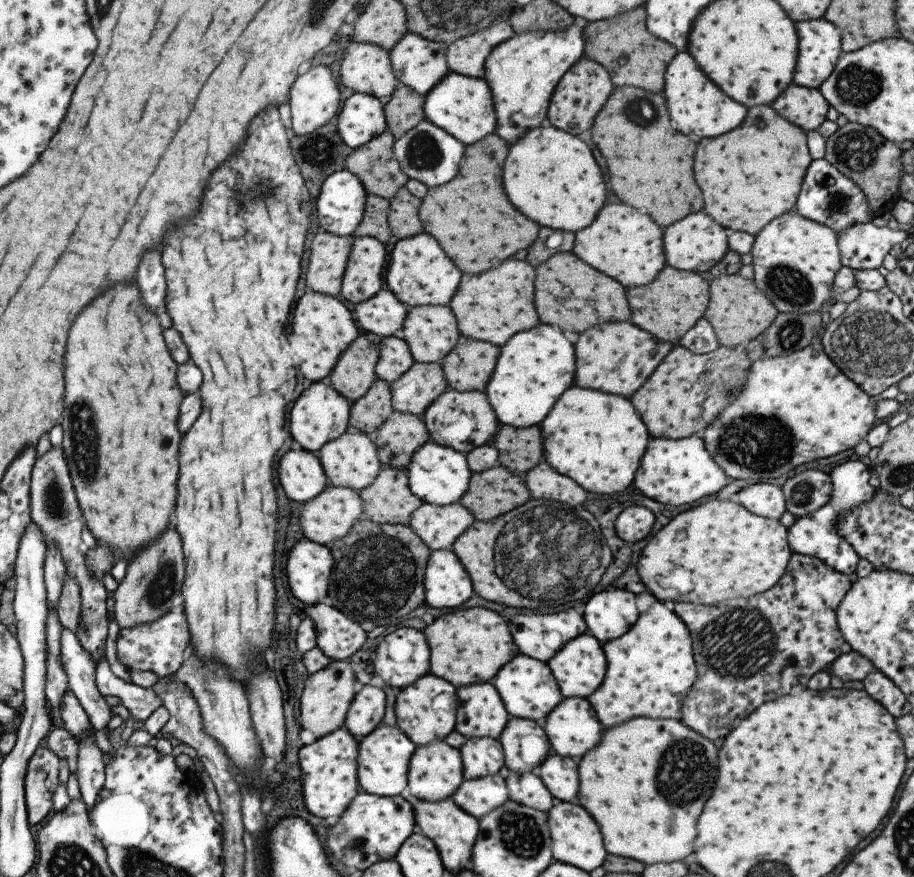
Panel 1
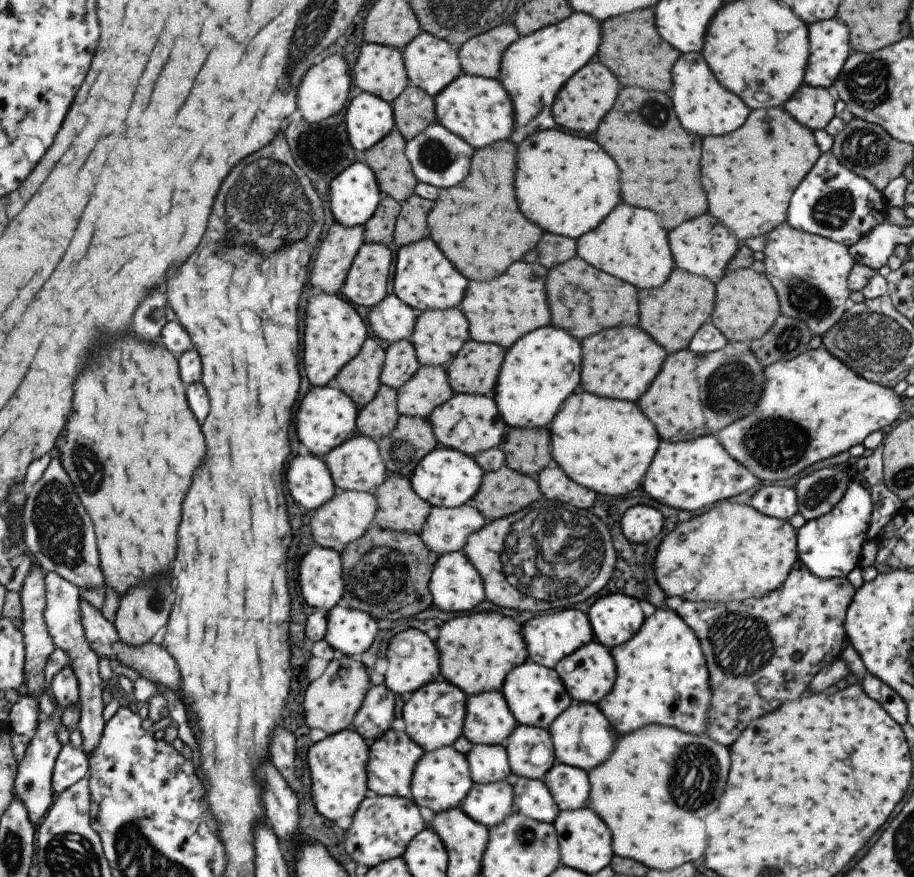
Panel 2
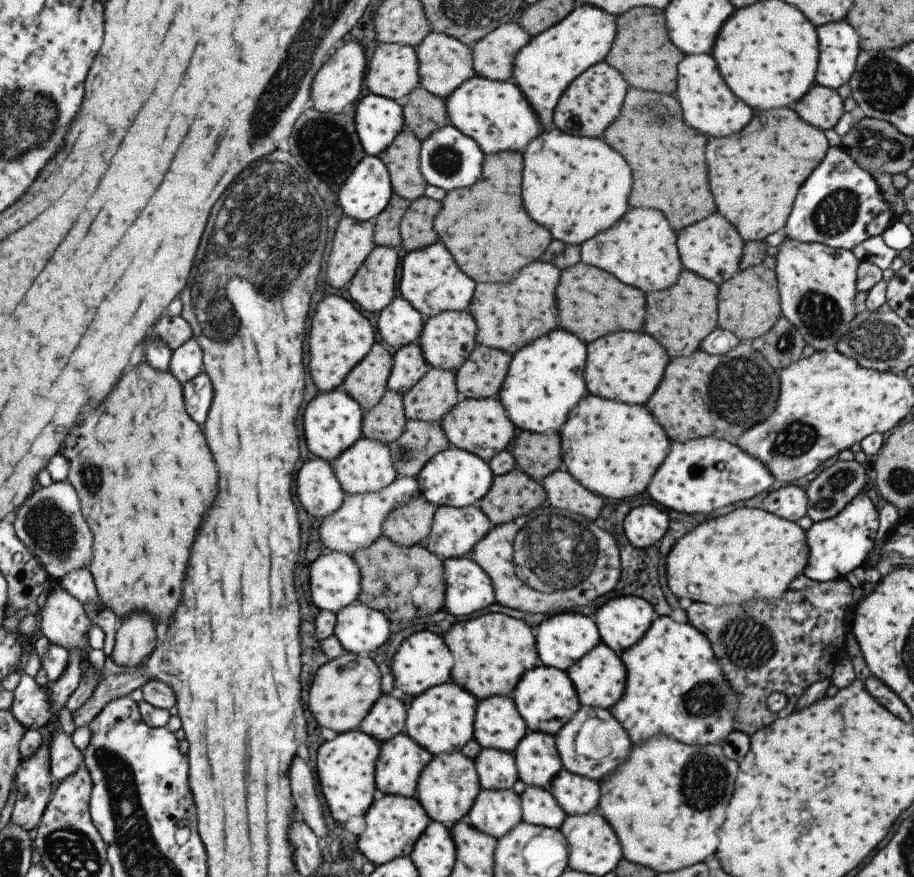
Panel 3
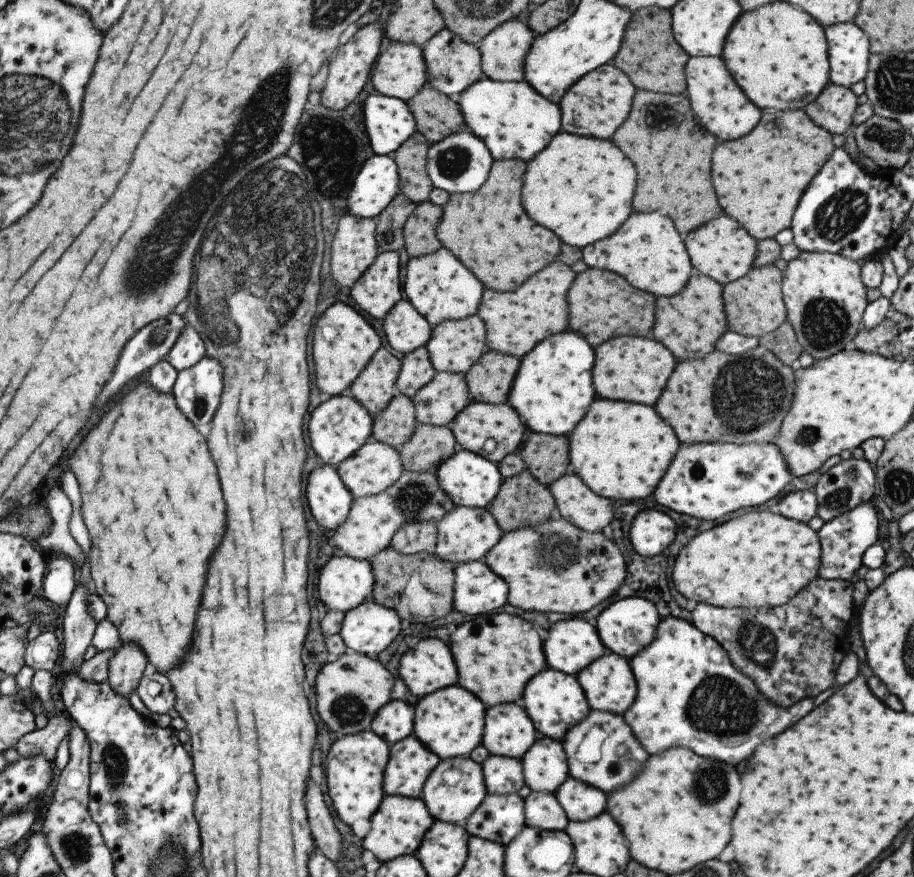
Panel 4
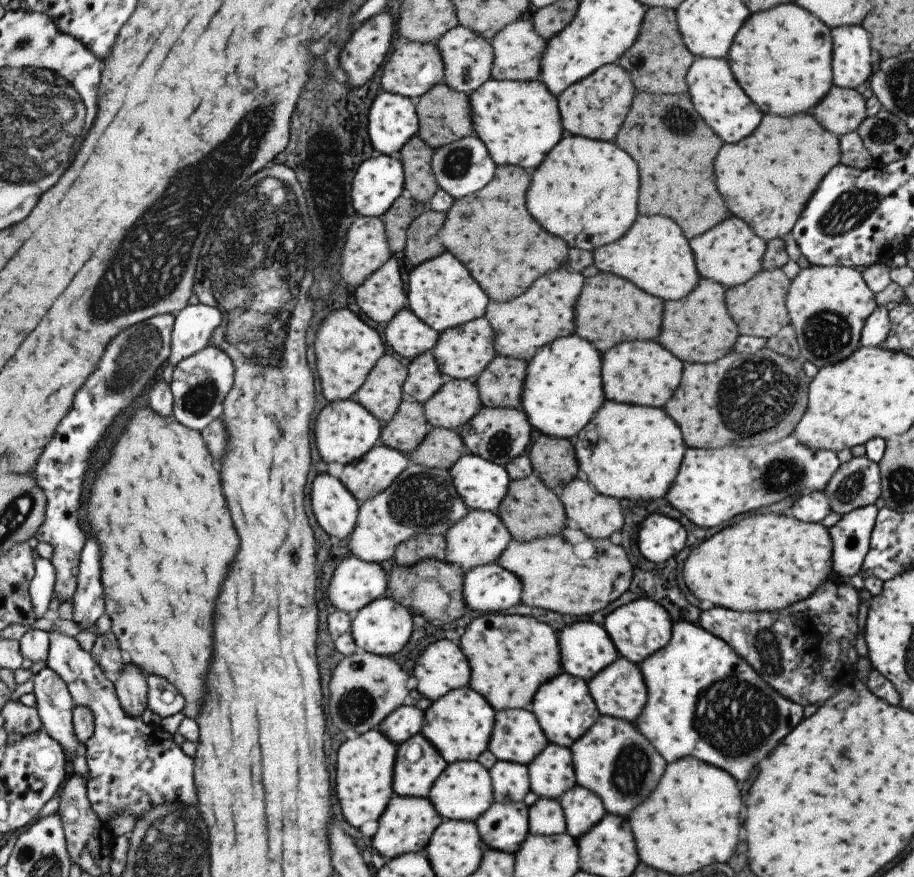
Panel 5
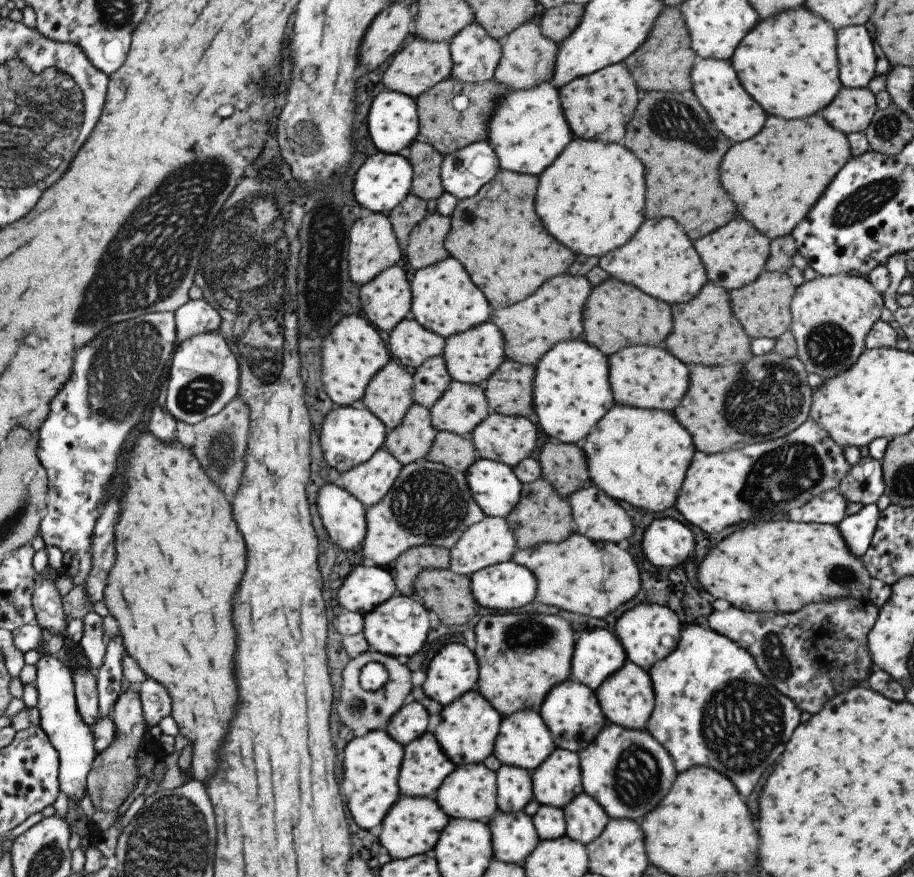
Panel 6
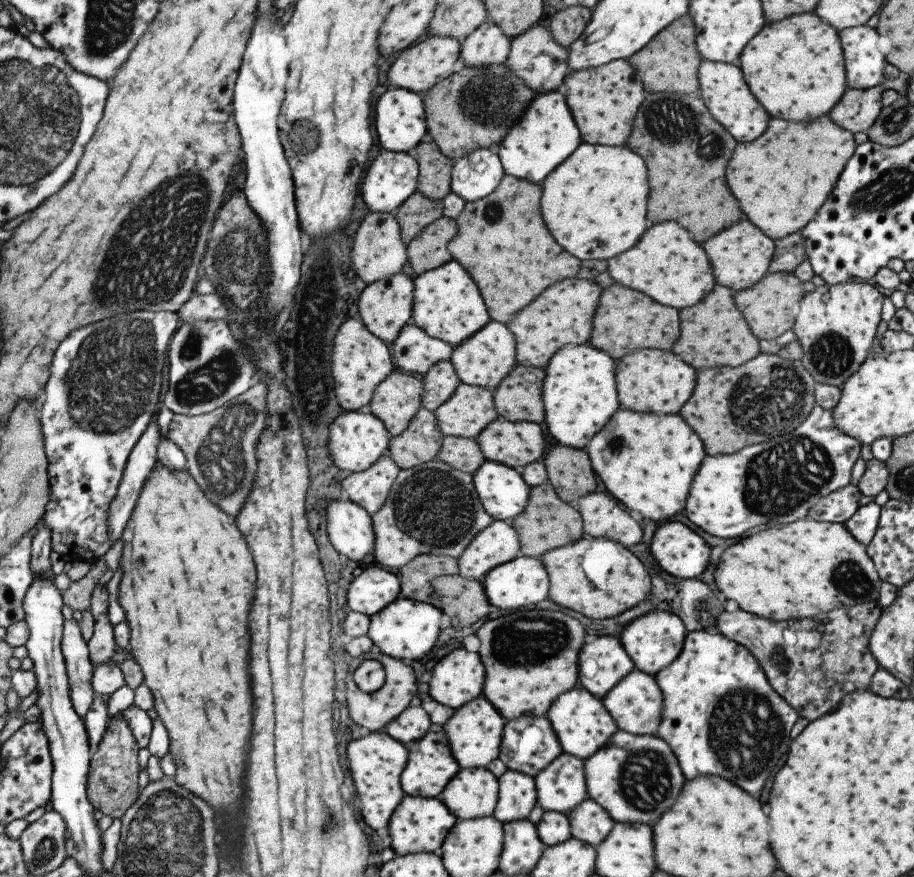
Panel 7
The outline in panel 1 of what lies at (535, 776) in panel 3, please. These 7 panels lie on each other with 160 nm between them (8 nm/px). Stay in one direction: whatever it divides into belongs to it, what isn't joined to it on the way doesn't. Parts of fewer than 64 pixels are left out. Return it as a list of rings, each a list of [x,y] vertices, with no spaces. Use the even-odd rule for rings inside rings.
[[[509,717],[498,740],[504,754],[504,766],[519,774],[536,772],[537,766],[551,752],[541,723],[534,720]]]

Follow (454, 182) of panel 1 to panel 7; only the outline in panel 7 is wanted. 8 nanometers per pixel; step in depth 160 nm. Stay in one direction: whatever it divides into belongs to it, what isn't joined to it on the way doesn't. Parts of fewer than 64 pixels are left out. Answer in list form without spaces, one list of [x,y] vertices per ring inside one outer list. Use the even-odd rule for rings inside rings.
[[[504,174],[493,192],[479,200],[465,202],[461,212],[454,218],[456,231],[454,237],[447,243],[447,250],[451,258],[457,261],[459,266],[466,270],[474,280],[480,295],[483,296],[482,299],[491,321],[505,325],[511,317],[515,316],[517,310],[521,310],[537,294],[541,294],[541,290],[545,290],[557,280],[573,278],[579,268],[579,260],[563,252],[539,222],[535,222],[537,226],[535,224],[531,226],[523,218],[527,210],[537,212],[537,202],[540,196],[541,188],[538,183]]]

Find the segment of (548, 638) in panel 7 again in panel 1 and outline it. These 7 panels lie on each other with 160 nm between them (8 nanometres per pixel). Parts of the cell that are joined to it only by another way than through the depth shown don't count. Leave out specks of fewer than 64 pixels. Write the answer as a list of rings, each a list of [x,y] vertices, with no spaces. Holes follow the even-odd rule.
[[[472,607],[443,614],[421,631],[429,647],[429,672],[456,689],[487,682],[516,653],[510,630],[493,610]]]

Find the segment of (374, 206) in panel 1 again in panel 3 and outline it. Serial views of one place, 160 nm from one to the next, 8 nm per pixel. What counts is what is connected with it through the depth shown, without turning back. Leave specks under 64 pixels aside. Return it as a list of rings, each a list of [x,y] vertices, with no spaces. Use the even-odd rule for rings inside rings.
[[[392,193],[387,206],[373,220],[374,244],[382,247],[396,247],[401,244],[399,223],[409,201]]]

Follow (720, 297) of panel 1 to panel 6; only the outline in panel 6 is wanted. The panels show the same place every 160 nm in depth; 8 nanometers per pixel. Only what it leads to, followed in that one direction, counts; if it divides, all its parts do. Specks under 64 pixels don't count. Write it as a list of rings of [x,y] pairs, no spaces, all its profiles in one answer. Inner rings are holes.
[[[762,271],[756,280],[745,287],[728,292],[731,313],[741,324],[743,332],[749,339],[777,339],[789,330],[791,324],[790,302],[795,294],[795,287],[787,274],[776,271]]]

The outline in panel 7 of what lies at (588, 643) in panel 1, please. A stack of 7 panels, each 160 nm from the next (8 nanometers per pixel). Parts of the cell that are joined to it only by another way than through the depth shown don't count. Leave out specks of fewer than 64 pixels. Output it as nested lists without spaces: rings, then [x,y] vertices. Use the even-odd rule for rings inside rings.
[[[633,667],[618,683],[615,683],[600,699],[611,715],[615,726],[634,735],[655,735],[662,714],[662,692],[654,677]]]

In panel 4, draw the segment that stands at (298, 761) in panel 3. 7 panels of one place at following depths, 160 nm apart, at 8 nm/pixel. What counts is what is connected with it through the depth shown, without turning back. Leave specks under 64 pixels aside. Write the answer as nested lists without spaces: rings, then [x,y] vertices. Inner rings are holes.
[[[309,780],[305,806],[307,806],[307,812],[309,812],[309,822],[311,822],[313,836],[315,836],[319,850],[323,852],[325,858],[335,860],[335,858],[338,858],[341,848],[340,834],[333,825],[331,814],[325,806],[323,796],[321,796],[321,788],[315,780]]]

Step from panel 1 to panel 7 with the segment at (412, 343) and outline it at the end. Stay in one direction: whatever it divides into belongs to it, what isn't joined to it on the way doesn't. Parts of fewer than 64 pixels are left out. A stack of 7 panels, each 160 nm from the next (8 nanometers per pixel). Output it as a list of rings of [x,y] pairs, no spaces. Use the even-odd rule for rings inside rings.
[[[490,320],[474,335],[466,338],[457,347],[452,347],[449,362],[461,383],[480,386],[492,391],[516,363],[514,344],[514,336],[511,331],[504,324]]]

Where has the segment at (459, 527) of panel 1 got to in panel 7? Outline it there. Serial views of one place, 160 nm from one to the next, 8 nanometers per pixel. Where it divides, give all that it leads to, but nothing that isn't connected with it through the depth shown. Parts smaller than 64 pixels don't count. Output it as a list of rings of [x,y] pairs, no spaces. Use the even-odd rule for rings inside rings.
[[[491,521],[482,528],[456,558],[458,575],[480,582],[494,566],[519,556],[519,539],[515,529],[506,521]]]

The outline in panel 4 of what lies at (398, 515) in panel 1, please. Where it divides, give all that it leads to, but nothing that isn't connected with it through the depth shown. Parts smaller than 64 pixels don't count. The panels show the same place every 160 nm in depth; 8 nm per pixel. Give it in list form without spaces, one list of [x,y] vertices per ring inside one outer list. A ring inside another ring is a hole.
[[[411,521],[397,528],[391,537],[390,545],[404,555],[420,552],[433,555],[436,540],[435,521]]]

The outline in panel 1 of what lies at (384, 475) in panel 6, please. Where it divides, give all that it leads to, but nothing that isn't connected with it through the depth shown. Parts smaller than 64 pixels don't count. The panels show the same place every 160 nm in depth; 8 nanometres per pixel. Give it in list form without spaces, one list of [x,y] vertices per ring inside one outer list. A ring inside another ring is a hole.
[[[348,429],[337,439],[326,443],[317,453],[327,480],[330,480],[334,487],[347,487],[359,492],[362,488],[369,487],[378,476],[379,460],[375,449],[376,446],[373,446],[373,442],[365,436],[365,433],[359,434],[355,429]]]

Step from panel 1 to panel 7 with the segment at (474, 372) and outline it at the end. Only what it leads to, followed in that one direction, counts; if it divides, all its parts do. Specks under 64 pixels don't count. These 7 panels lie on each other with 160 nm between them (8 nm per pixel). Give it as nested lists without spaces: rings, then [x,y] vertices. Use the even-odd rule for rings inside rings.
[[[515,363],[491,391],[496,413],[511,422],[541,424],[544,369]]]

